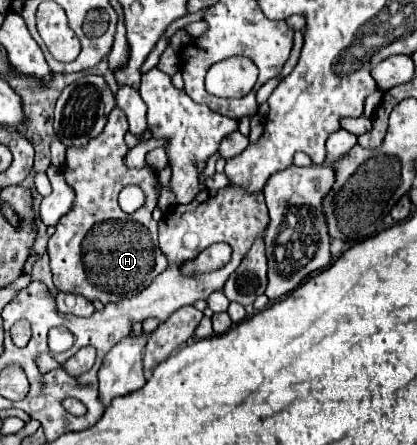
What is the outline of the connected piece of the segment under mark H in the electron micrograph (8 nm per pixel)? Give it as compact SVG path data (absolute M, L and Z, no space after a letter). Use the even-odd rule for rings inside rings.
M115 107L99 137L91 139L85 147L67 147L63 173L67 185L75 191L75 201L59 219L57 231L49 239L49 259L55 287L83 295L89 301L121 301L127 295L139 293L145 287L145 277L149 285L167 267L167 259L157 247L157 223L151 217L159 199L157 175L149 165L143 169L129 169L125 165L129 147L123 137L127 131L127 117ZM125 185L139 185L147 195L145 207L133 215L123 213L117 205L117 195Z

